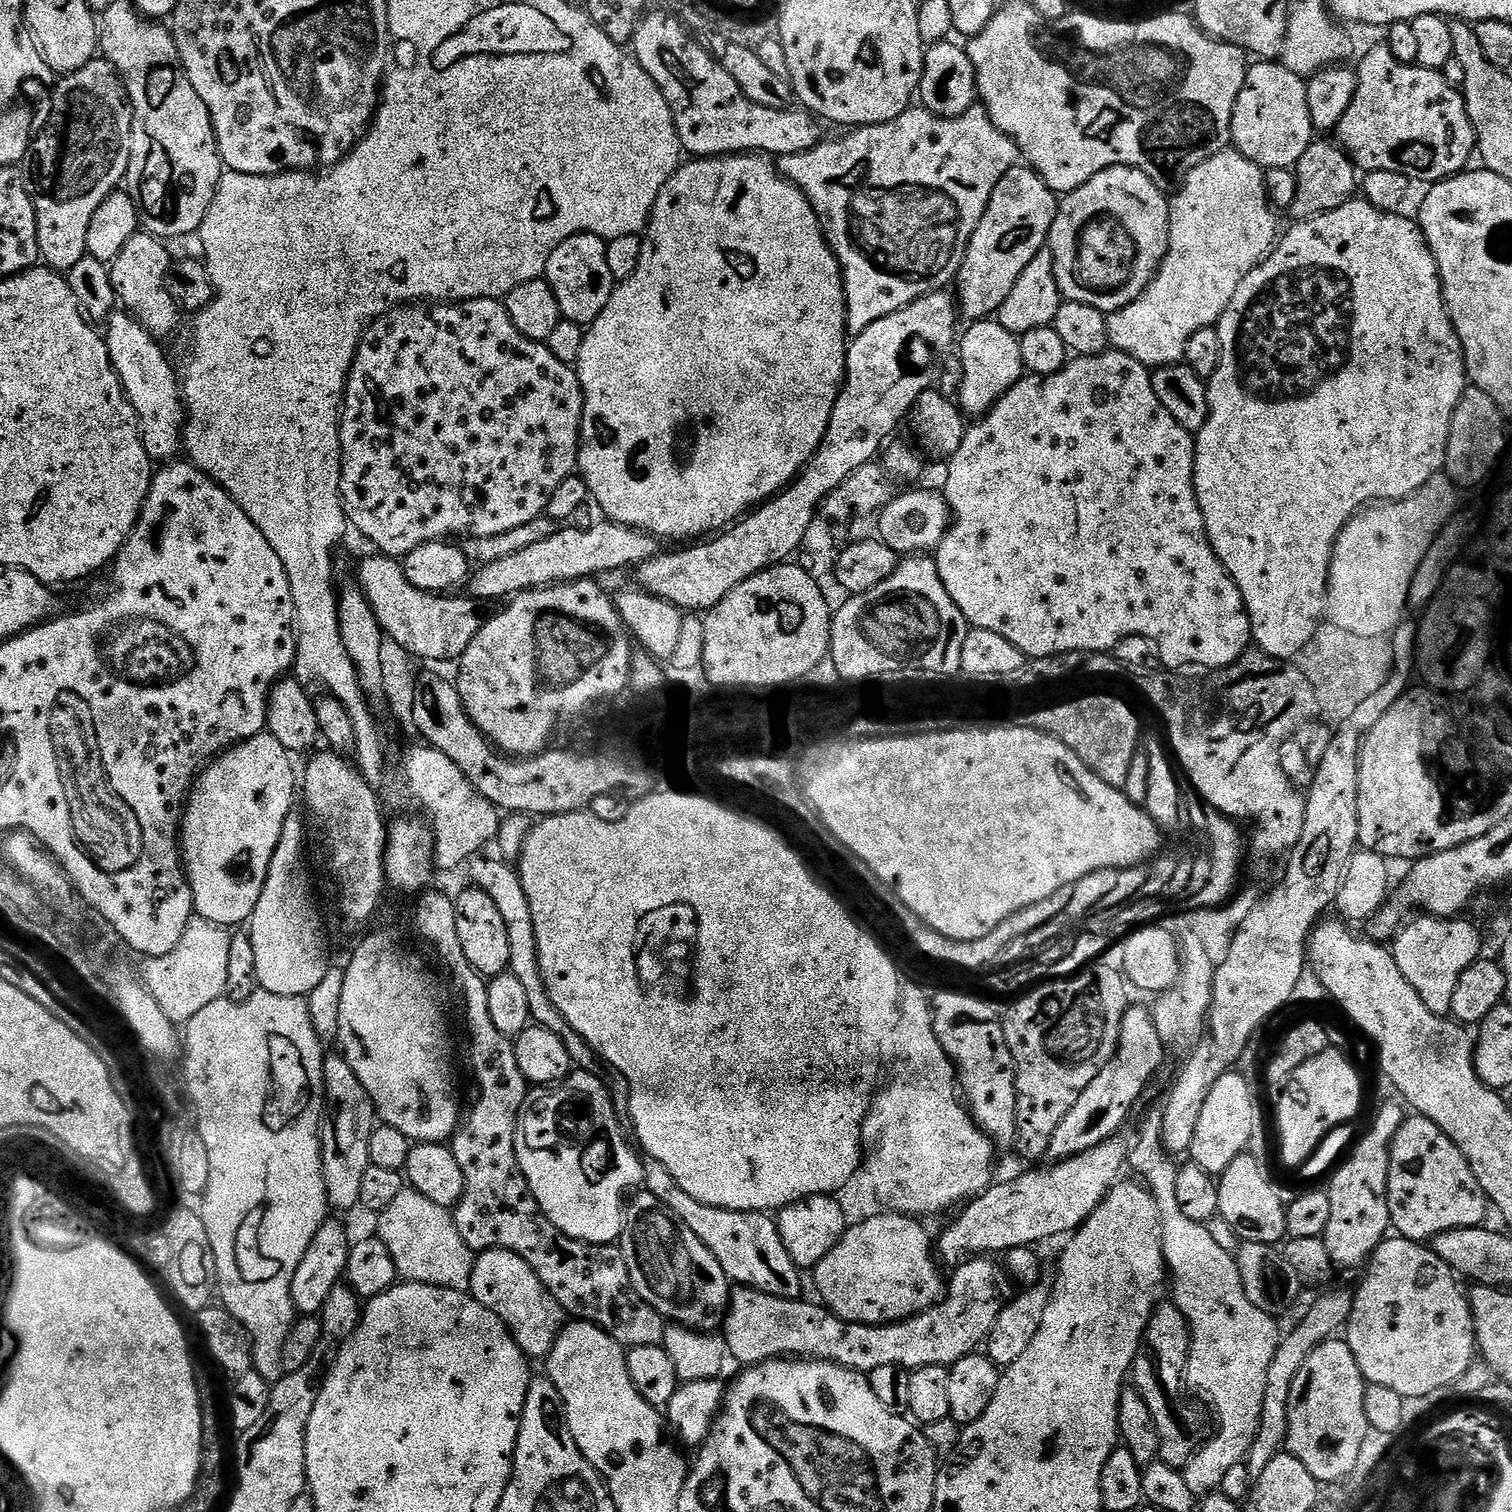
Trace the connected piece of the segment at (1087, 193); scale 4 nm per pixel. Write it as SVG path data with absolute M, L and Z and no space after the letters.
M1114 166L1094 174L1090 182L1086 182L1078 190L1067 193L1059 201L1058 207L1053 215L1052 224L1048 227L1048 238L1046 241L1047 251L1052 258L1054 278L1058 282L1058 290L1064 300L1082 302L1086 306L1094 306L1099 312L1117 312L1122 306L1126 306L1134 298L1144 292L1145 286L1152 280L1164 254L1164 249L1168 243L1168 209L1170 207L1169 197L1163 196L1161 185L1155 184L1150 177L1142 174L1142 170L1131 168L1130 166Z

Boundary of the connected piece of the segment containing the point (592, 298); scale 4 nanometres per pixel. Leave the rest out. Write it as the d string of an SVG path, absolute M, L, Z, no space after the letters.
M589 232L566 238L552 250L548 264L544 267L544 276L554 298L558 298L563 319L587 326L594 318L598 318L606 306L614 287L610 268L606 266L606 250L605 240Z

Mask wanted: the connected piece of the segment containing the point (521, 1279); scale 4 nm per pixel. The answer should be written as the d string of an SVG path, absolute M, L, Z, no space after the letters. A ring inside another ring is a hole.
M495 1248L476 1256L470 1295L482 1302L486 1310L498 1314L500 1321L510 1330L514 1342L529 1358L547 1357L566 1323L564 1307L553 1298L550 1290L546 1290L546 1286L542 1286L538 1274L534 1274L534 1270L530 1270L530 1266L526 1266L526 1262L510 1250Z

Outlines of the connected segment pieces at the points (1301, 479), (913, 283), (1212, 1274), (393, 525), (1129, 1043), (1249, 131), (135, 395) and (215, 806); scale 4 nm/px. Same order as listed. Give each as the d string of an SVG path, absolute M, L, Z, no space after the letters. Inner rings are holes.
M1363 198L1347 200L1342 206L1338 206L1329 212L1320 212L1317 216L1310 216L1307 220L1296 220L1293 228L1288 233L1279 237L1278 243L1265 255L1264 259L1242 278L1238 290L1234 290L1234 298L1230 298L1230 306L1220 315L1214 327L1218 334L1218 346L1220 357L1212 375L1207 377L1206 389L1208 392L1208 418L1203 426L1195 433L1196 456L1192 460L1192 481L1198 498L1198 506L1202 512L1202 522L1206 526L1206 534L1214 554L1219 558L1222 567L1227 570L1228 577L1238 586L1242 594L1244 608L1252 623L1252 638L1255 647L1268 656L1272 656L1281 662L1291 661L1299 657L1303 648L1314 638L1316 629L1321 625L1326 616L1326 597L1328 594L1328 566L1331 560L1332 545L1335 544L1338 534L1344 529L1348 520L1351 520L1357 512L1373 502L1391 502L1405 500L1407 496L1413 496L1430 477L1437 475L1444 467L1444 451L1448 441L1448 422L1456 408L1457 401L1466 391L1466 373L1464 370L1464 357L1460 351L1460 339L1454 330L1451 318L1448 317L1448 308L1444 304L1444 292L1440 289L1440 272L1436 268L1436 260L1432 251L1424 241L1424 233L1420 231L1420 225L1415 219L1407 220L1400 216L1399 211L1383 212L1368 203Z
M910 106L905 112L898 114L890 122L870 124L865 128L848 130L845 136L836 136L833 140L821 139L812 147L796 154L786 154L775 161L776 171L789 180L794 187L802 190L802 194L812 204L816 216L820 219L820 229L824 231L824 239L832 247L832 253L840 263L840 277L844 279L844 297L846 298L845 310L848 312L848 331L855 334L866 330L870 322L878 322L878 318L884 318L886 314L892 314L902 306L917 300L929 291L930 285L926 281L935 272L940 272L952 260L952 255L957 252L962 244L962 237L966 230L976 227L976 223L982 218L986 206L990 202L990 194L994 186L999 182L1000 175L1017 163L1018 153L1016 143L1006 134L1002 134L994 126L994 122L988 117L983 107L973 106L964 109L959 116L935 116L923 106Z
M1159 1111L1152 1112L1140 1124L1140 1137L1136 1145L1131 1145L1128 1154L1128 1164L1136 1172L1144 1172L1143 1179L1156 1199L1160 1215L1160 1241L1164 1251L1164 1262L1170 1273L1170 1284L1176 1287L1174 1303L1180 1313L1188 1320L1190 1339L1188 1342L1188 1367L1186 1369L1187 1387L1200 1392L1202 1399L1208 1403L1212 1416L1216 1419L1216 1433L1205 1439L1202 1447L1188 1459L1182 1471L1186 1478L1186 1486L1197 1498L1203 1498L1209 1492L1215 1492L1220 1487L1222 1478L1233 1466L1245 1463L1248 1451L1258 1434L1258 1426L1262 1418L1262 1398L1266 1398L1266 1374L1270 1371L1270 1362L1274 1362L1276 1347L1282 1339L1282 1331L1275 1324L1273 1313L1258 1310L1254 1302L1246 1294L1242 1284L1240 1267L1236 1265L1236 1257L1227 1252L1216 1241L1208 1224L1199 1224L1186 1218L1185 1212L1178 1207L1178 1198L1174 1194L1177 1161L1164 1149L1162 1142L1163 1115Z
M461 300L461 301L459 301L459 302L436 302L436 303L432 303L432 302L413 302L413 303L411 303L411 304L409 304L409 305L407 305L407 306L397 306L397 307L395 307L395 308L393 308L393 309L391 309L391 310L389 310L389 311L387 311L387 312L385 312L385 313L384 313L384 315L383 315L383 316L377 316L377 317L376 317L376 319L375 319L375 320L373 320L373 321L371 321L371 323L369 323L369 325L368 325L368 327L367 327L367 329L366 329L366 331L365 331L365 333L364 333L364 335L363 335L363 337L362 337L362 343L361 343L361 344L360 344L360 345L359 345L359 346L358 346L358 350L357 350L357 351L356 351L356 357L355 357L355 358L354 358L354 362L353 362L353 363L352 363L352 369L351 369L351 370L349 370L349 372L348 372L348 382L347 382L347 384L345 384L345 386L344 386L344 406L343 406L343 409L342 409L342 411L341 411L341 414L340 414L340 461L341 461L341 462L342 462L342 474L341 474L341 475L340 475L340 499L341 499L341 501L342 501L342 503L343 503L343 506L344 506L344 514L345 514L345 517L346 517L346 520L347 520L347 523L348 523L348 524L349 524L349 525L351 525L351 527L352 527L352 524L353 524L353 526L354 526L354 527L356 527L356 528L357 528L357 530L358 530L358 531L360 531L360 532L361 532L361 534L362 534L362 535L364 535L364 536L365 536L365 538L366 538L366 539L368 539L368 540L369 540L369 542L370 542L370 543L372 543L372 544L373 544L373 546L374 546L374 547L376 547L376 548L373 548L373 549L375 549L375 551L376 551L376 552L377 552L377 553L380 553L380 554L383 554L383 555L385 555L385 556L387 556L387 557L393 557L393 558L402 558L402 557L404 557L404 556L405 556L405 555L406 555L406 554L410 554L410 550L418 550L418 546L422 546L422 545L423 545L423 544L425 544L425 543L426 543L426 542L430 542L430 541L431 541L431 540L442 540L442 541L447 541L447 540L448 540L448 539L449 539L449 538L456 538L456 537L452 537L452 536L460 536L460 537L459 537L459 538L467 538L467 537L470 537L470 536L473 536L473 537L474 537L474 538L490 538L490 537L491 537L491 536L493 536L493 535L494 535L494 534L506 534L506 530L515 530L515 528L516 528L516 527L517 527L517 526L522 526L522 525L524 525L524 523L526 523L526 522L534 522L534 518L538 518L538 517L539 517L539 516L543 516L543 515L545 515L545 513L547 513L547 511L548 511L548 503L549 503L549 502L550 502L550 494L554 494L554 490L558 490L558 486L562 486L562 482L563 482L563 481L564 481L564 479L565 479L565 478L567 478L567 476L571 476L571 475L573 475L573 473L575 473L575 472L576 472L576 471L577 471L577 468L578 468L578 457L579 457L579 455L580 455L580 423L581 423L581 422L582 422L582 410L583 410L583 409L584 409L584 392L583 392L583 391L582 391L582 389L580 389L580 379L578 379L578 378L577 378L577 376L576 376L576 370L575 370L575 367L573 367L573 365L570 365L570 364L567 364L567 363L566 363L566 362L558 362L558 358L554 358L554 354L550 354L550 350L549 350L549 349L548 349L548 345L547 345L547 343L544 343L544 342L541 342L541 341L539 341L539 340L531 340L531 339L530 339L530 338L526 338L526 337L525 337L525 336L523 336L523 335L522 335L522 333L520 333L520 331L519 331L519 330L517 330L517 329L516 329L516 327L515 327L515 326L514 326L514 322L510 322L510 314L506 314L506 310L505 310L505 309L504 309L504 305L503 305L503 303L501 303L501 301L500 301L500 300Z
M1133 1003L1124 1011L1118 1034L1118 1046L1112 1060L1078 1094L1078 1102L1070 1106L1070 1110L1058 1122L1058 1130L1048 1143L1047 1159L1052 1162L1068 1160L1072 1156L1082 1154L1102 1142L1113 1139L1116 1132L1128 1120L1132 1107L1140 1100L1140 1095L1148 1088L1148 1083L1156 1076L1156 1071L1164 1064L1164 1039L1158 1034L1158 1026L1154 1026L1151 1007Z
M1256 62L1248 69L1244 85L1234 102L1232 110L1231 147L1241 152L1250 162L1262 169L1292 168L1314 139L1310 122L1310 106L1306 106L1306 83L1283 62Z
M124 310L113 311L106 326L108 329L103 329L102 335L108 345L108 357L140 425L140 440L148 459L153 462L171 461L175 457L172 455L181 451L186 419L177 371L164 357L161 341L146 331L135 316Z
M265 730L259 732L256 736L250 737L249 740L242 740L240 743L234 744L231 748L221 752L196 777L192 785L192 791L188 794L178 839L182 849L184 871L188 878L188 884L192 887L192 906L195 915L199 919L209 920L221 926L229 926L228 924L244 926L251 921L254 906L258 906L258 898L262 898L262 886L266 882L266 874L270 870L270 858L278 846L278 838L282 838L282 826L286 822L286 818L293 815L292 803L295 800L297 803L298 800L298 772L297 769L296 772L292 769L292 760L293 757L282 746L282 742L278 742L278 738L274 738Z

